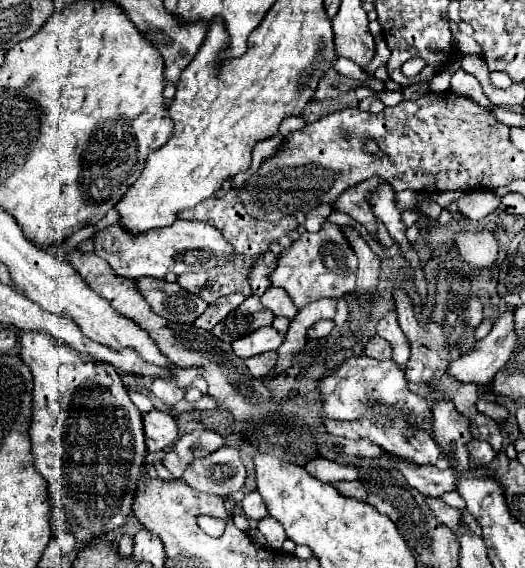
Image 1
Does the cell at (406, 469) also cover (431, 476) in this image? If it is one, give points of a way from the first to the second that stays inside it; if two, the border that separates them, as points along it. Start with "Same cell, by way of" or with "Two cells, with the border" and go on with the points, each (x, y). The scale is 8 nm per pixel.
Same cell, by way of (419, 472)

